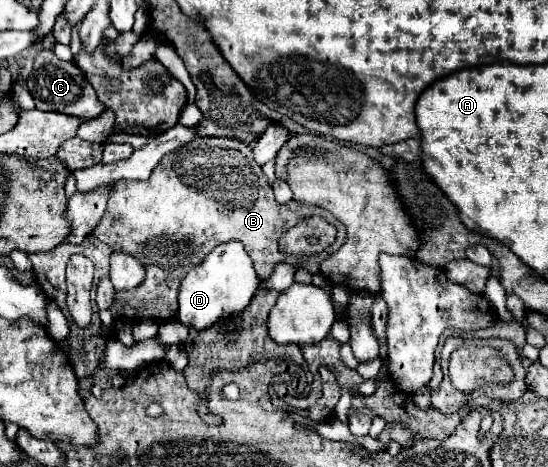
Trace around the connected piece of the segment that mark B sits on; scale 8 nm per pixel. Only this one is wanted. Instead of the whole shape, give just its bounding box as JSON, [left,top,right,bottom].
[71,137,346,379]

